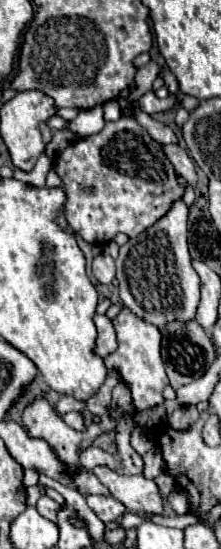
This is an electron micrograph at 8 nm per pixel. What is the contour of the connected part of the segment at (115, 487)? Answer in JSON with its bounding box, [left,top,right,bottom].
[92,465,162,513]

